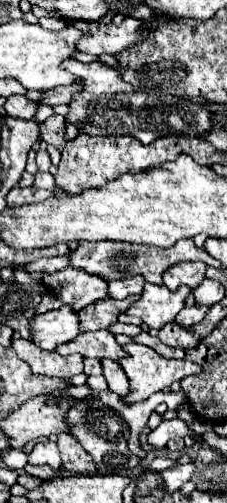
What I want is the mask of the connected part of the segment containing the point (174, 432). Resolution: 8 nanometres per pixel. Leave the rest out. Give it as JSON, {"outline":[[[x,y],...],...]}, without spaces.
{"outline":[[[175,417],[175,419],[171,419],[171,421],[163,421],[155,431],[151,431],[149,437],[147,437],[147,441],[149,441],[151,445],[155,445],[157,449],[161,449],[161,447],[167,445],[167,441],[179,439],[179,437],[185,437],[185,435],[193,436],[196,443],[202,441],[202,437],[192,432],[183,419]]]}

